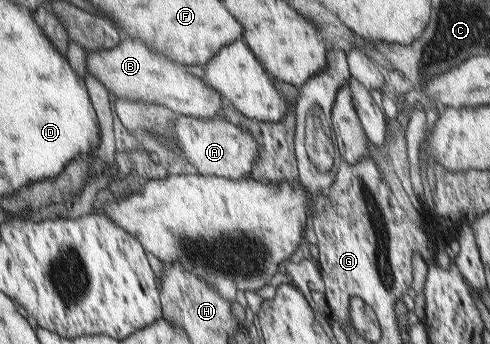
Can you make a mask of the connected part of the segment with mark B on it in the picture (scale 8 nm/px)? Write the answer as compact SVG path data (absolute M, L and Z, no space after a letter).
M122 38L117 48L88 52L86 68L115 98L165 106L177 116L213 120L220 109L226 107L223 96L217 90L207 86L203 79L189 74L185 66L173 62L157 50L147 48L142 40Z

